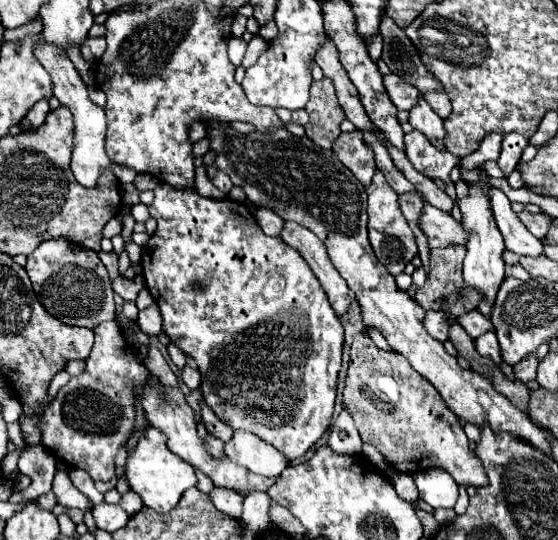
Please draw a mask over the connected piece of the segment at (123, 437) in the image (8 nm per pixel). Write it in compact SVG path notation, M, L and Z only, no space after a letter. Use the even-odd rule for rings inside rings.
M103 322L93 328L95 346L85 370L65 384L41 414L41 444L71 468L85 470L93 480L115 476L115 456L135 428L135 386L149 378L145 362L123 338L119 324Z

